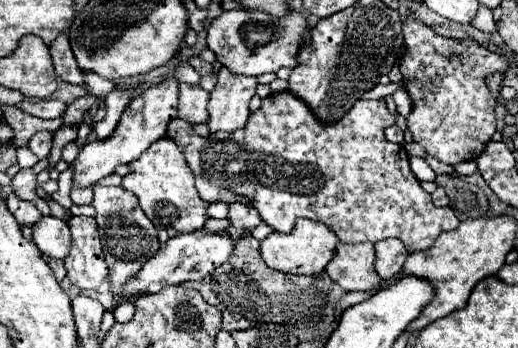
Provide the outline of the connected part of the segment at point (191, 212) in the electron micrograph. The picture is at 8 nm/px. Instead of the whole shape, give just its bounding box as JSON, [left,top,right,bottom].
[121,138,207,234]

